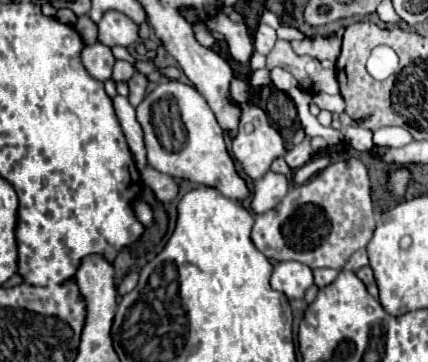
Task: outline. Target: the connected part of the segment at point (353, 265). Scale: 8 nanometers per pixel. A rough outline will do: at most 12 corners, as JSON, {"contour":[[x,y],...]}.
{"contour":[[365,249],[355,251],[345,263],[347,271],[357,271],[369,263]]}

